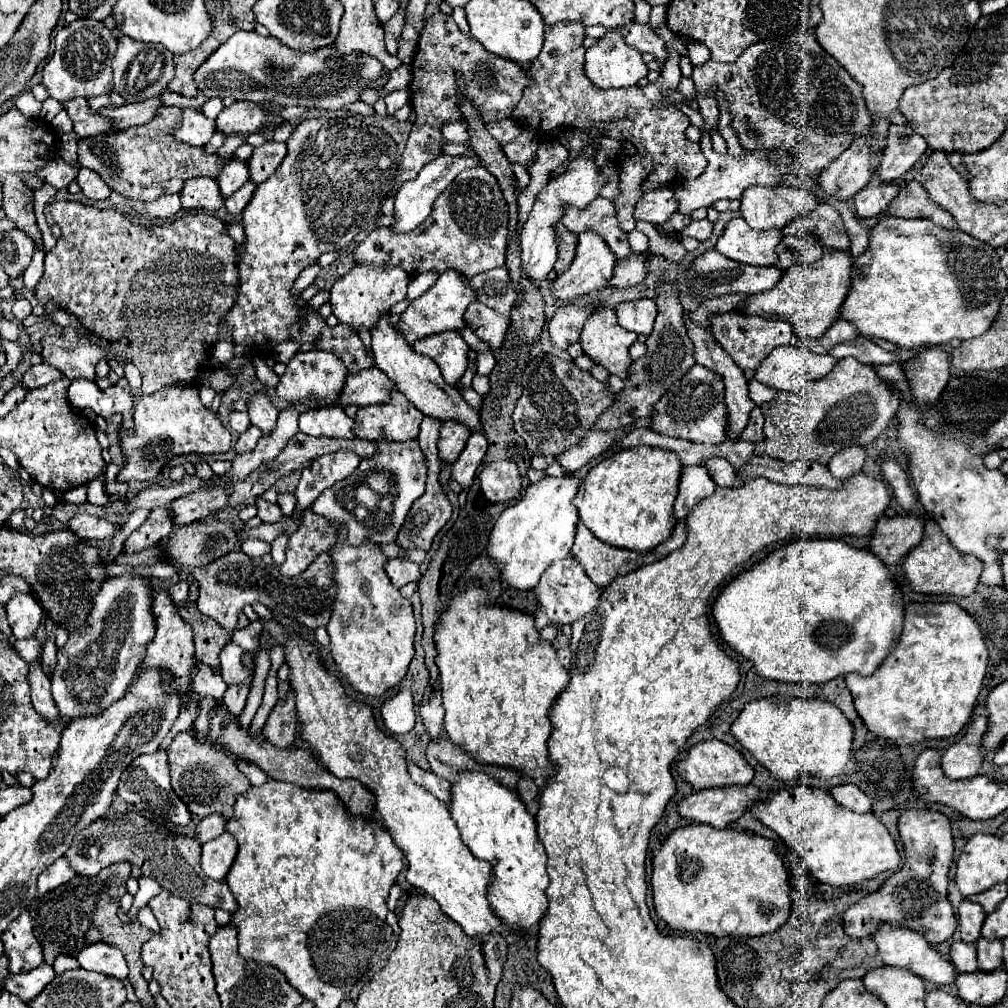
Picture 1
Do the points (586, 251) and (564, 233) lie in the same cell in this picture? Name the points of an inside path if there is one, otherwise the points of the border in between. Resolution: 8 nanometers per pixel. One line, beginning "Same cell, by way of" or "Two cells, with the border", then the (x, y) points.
Two cells, with the border (556, 276), (567, 271), (575, 260), (578, 234)

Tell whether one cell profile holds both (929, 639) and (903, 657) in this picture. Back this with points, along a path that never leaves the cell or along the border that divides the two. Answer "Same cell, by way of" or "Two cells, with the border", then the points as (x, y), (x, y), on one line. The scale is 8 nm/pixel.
Same cell, by way of (912, 662)

